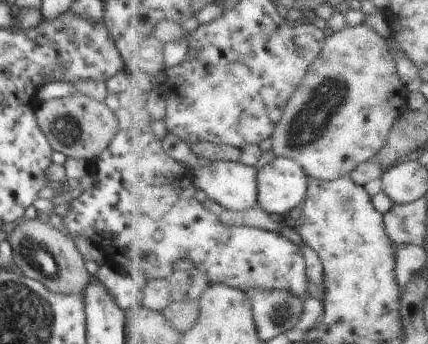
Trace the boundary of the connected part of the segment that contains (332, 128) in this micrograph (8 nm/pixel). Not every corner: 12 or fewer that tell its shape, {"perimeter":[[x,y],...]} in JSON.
{"perimeter":[[332,33],[272,137],[312,178],[375,159],[411,93],[389,39]]}

